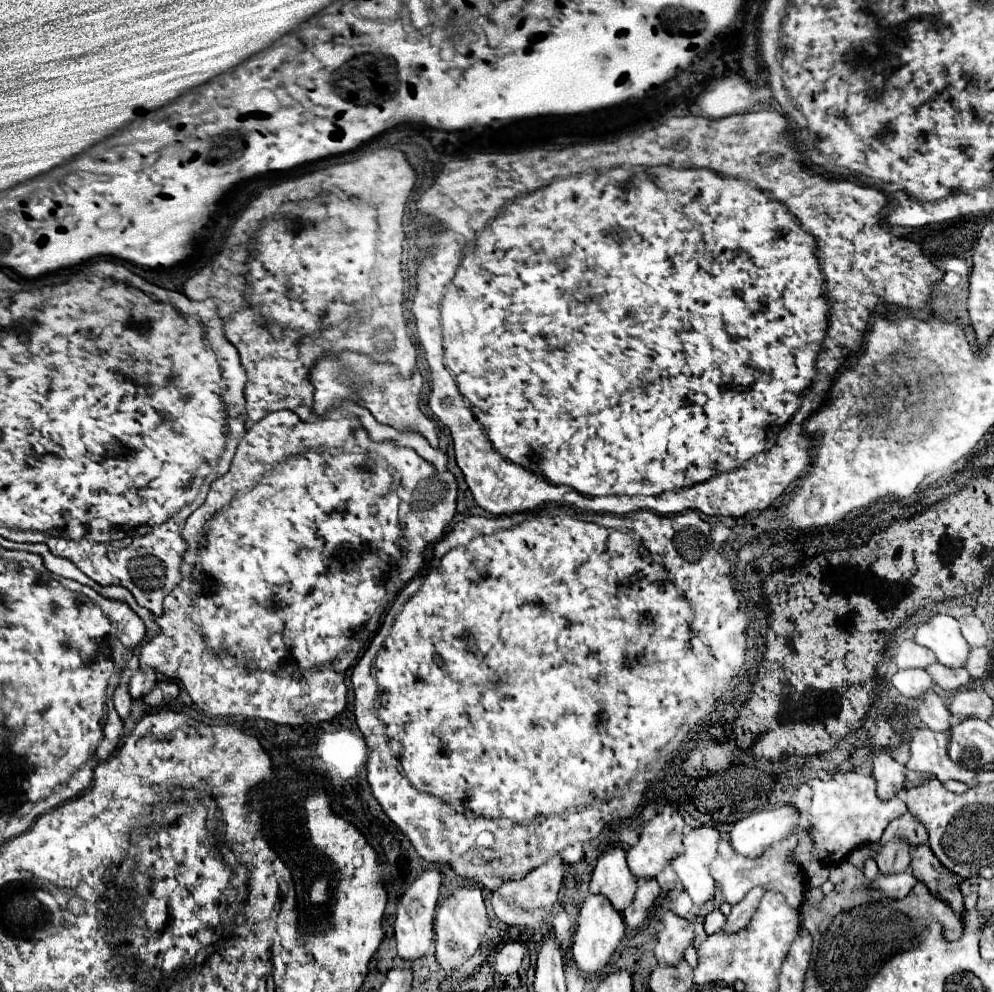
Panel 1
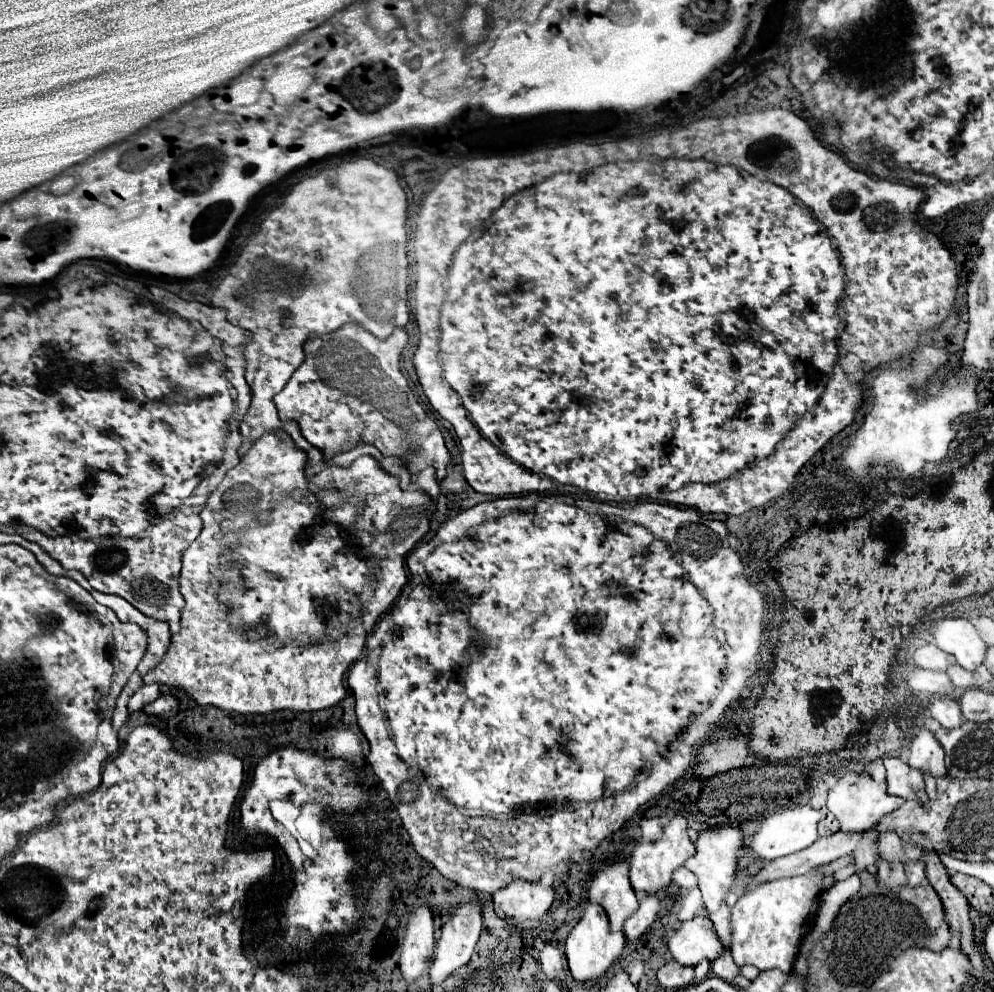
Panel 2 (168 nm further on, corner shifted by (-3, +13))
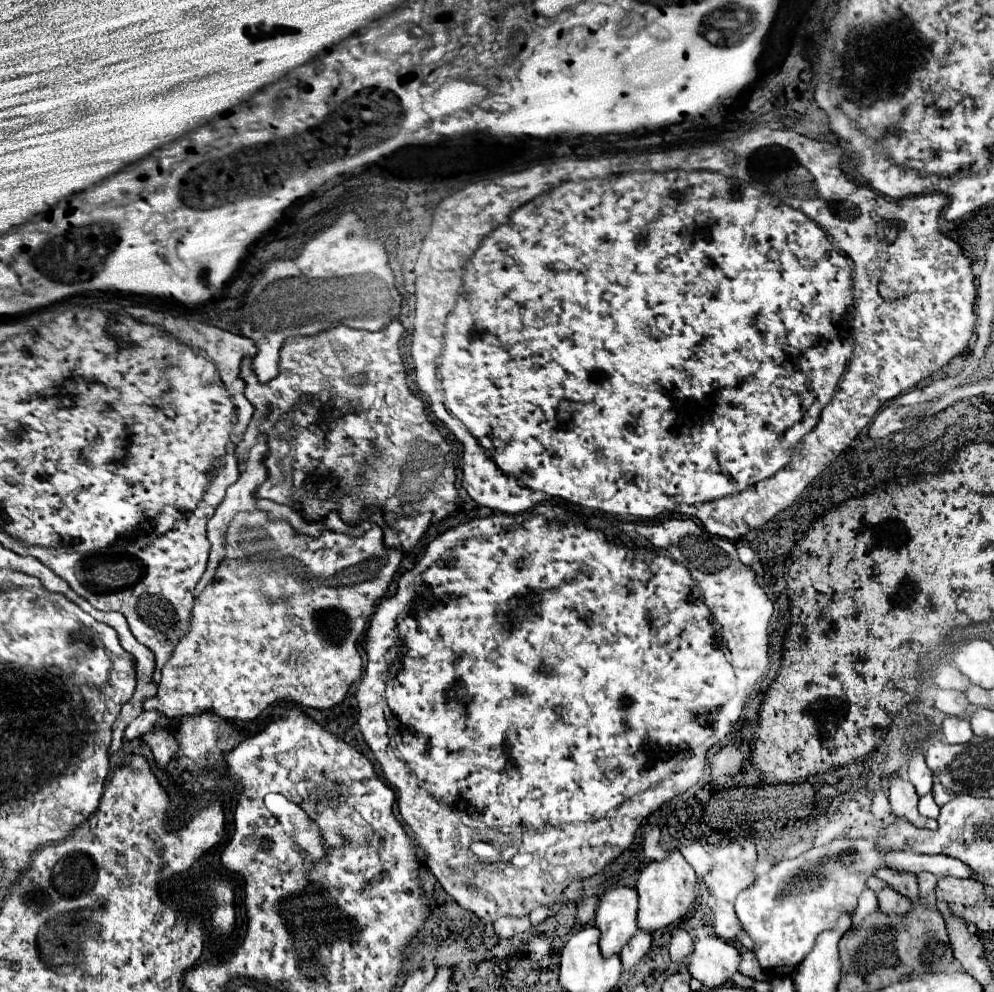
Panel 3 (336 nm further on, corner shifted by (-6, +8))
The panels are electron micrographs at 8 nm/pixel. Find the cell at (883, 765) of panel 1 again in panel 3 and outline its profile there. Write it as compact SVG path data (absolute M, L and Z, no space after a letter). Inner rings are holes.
M894 775L888 799L890 799L892 813L896 817L906 819L908 823L912 823L914 827L920 827L920 829L936 829L938 827L936 819L928 819L928 817L922 817L918 813L918 807L916 807L918 805L918 795L916 795L910 781Z

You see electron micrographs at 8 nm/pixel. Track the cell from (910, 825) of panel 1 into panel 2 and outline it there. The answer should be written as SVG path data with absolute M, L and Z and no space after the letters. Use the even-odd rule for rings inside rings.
M895 830L879 834L879 852L883 860L923 860L923 850L915 844L905 844Z

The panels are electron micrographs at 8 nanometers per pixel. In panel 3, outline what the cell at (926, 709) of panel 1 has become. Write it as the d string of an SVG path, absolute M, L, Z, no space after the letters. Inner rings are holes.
M958 717L944 719L942 733L948 743L968 743L972 739L972 729L968 719L958 719Z

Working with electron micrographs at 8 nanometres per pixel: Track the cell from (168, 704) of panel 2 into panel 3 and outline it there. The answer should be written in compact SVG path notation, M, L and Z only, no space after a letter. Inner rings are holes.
M152 731L152 733L146 733L142 741L150 747L150 751L152 751L154 761L156 761L158 767L166 767L168 761L178 751L178 743L176 743L176 739L168 731Z

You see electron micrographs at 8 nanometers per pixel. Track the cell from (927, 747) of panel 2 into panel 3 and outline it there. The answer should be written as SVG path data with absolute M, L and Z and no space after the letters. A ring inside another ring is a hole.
M916 755L910 759L908 763L908 779L910 783L916 787L916 793L922 797L926 793L930 793L932 787L932 775L924 763L924 755Z

